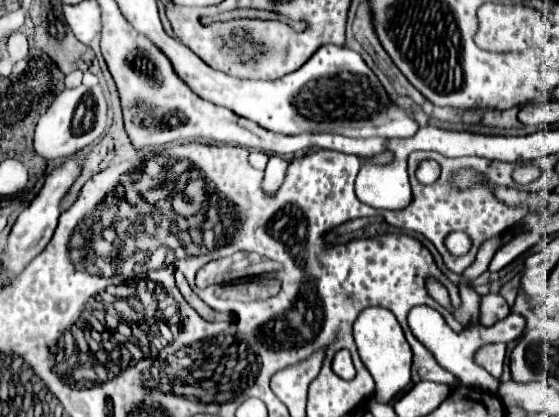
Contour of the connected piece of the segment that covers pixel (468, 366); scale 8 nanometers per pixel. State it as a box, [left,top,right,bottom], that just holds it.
[408,306,524,394]

